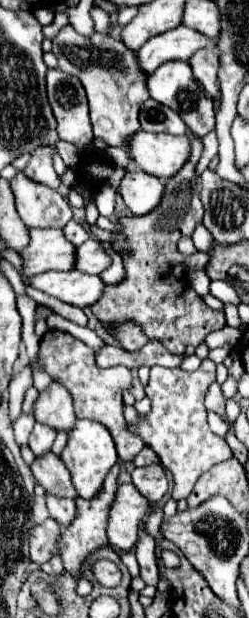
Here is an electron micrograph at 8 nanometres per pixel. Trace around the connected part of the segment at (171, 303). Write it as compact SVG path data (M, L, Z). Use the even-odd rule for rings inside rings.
M192 132L186 134L192 146L190 160L172 176L166 180L166 192L162 196L162 204L154 208L154 212L148 212L146 216L130 216L130 218L118 218L118 224L122 230L116 230L114 234L124 234L124 240L112 240L112 248L122 256L126 276L120 284L108 286L98 300L98 304L92 306L96 318L106 326L108 332L112 332L114 324L122 322L134 322L138 324L144 334L150 340L158 340L170 354L184 354L184 348L188 344L200 346L204 338L226 326L224 314L214 312L204 304L204 300L194 292L194 288L188 284L190 270L200 270L208 262L208 254L192 254L182 256L176 250L176 244L182 236L192 236L198 222L202 222L202 202L198 196L198 176L196 176L196 164L202 154L202 140L196 138Z

